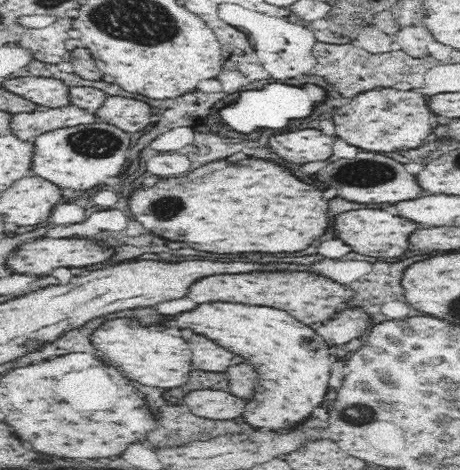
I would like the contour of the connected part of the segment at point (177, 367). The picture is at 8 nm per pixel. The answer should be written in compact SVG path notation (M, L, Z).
M110 320L100 326L91 336L94 346L104 354L104 360L114 362L128 378L144 384L144 386L160 386L160 388L176 388L188 382L192 370L192 352L184 338L170 336L166 332L152 332L140 328L132 320Z

